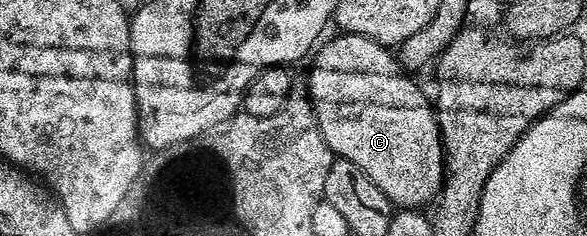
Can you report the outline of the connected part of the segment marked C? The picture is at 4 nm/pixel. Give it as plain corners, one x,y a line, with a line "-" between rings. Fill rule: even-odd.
337,34
334,40
327,40
316,49
312,57
313,69
309,72
307,87
317,125
327,146
334,157
346,159
361,168
362,174
394,205
405,210
417,210
425,206
421,204
432,205
441,190
443,149
437,114
430,97
429,100
425,97
424,90
413,81
416,79
401,67
398,57
394,53
392,56
389,53
392,51
386,45
376,44
366,36
348,34

